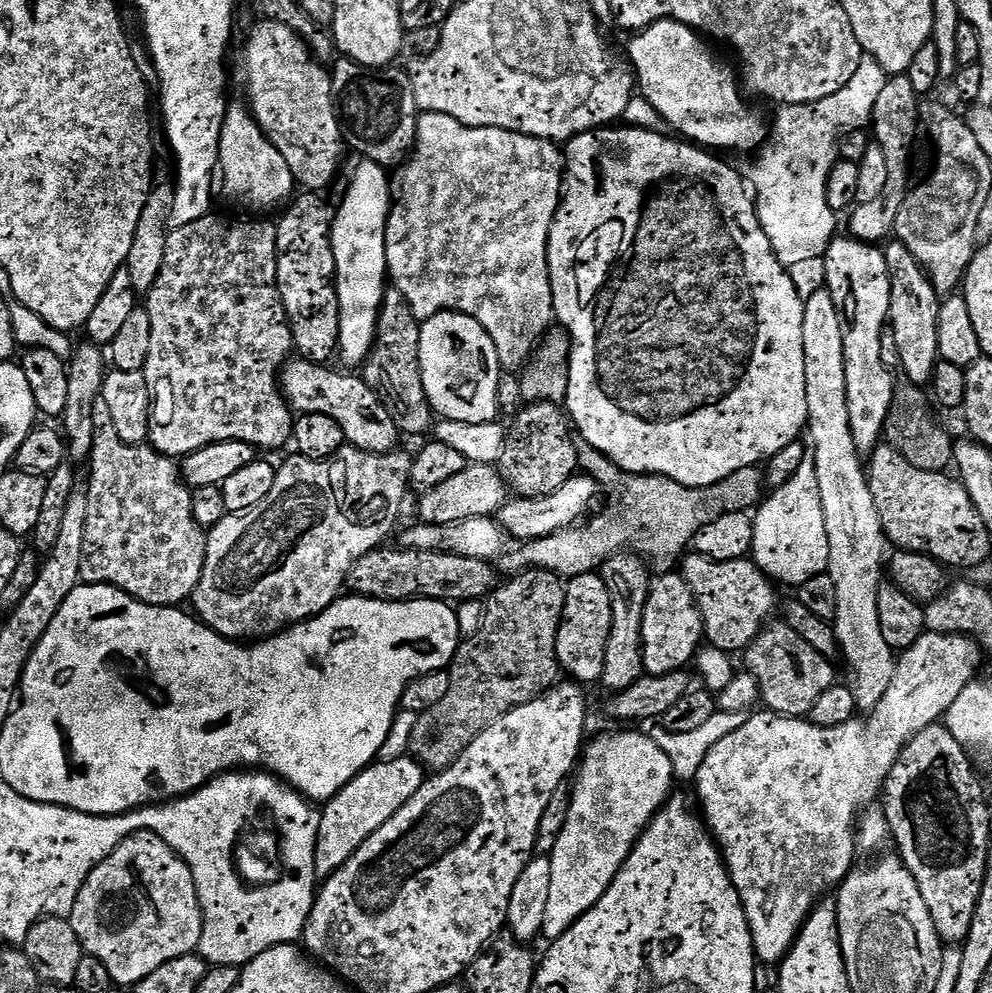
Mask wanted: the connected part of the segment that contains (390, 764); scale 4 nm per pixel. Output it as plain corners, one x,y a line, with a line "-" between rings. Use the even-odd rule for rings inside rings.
408,754
365,768
339,794
327,801
321,818
321,824
324,825
324,848
361,848
425,787
424,772
425,765

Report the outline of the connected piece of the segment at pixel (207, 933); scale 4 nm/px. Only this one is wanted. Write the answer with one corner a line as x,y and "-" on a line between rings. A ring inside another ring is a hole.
232,770
209,780
204,787
186,796
155,805
160,814
154,816
162,820
158,826
160,837
192,867
196,891
200,894
202,912
206,917
198,952
212,966
243,966
265,952
266,946
272,947
272,942
288,944
288,936
303,937
308,917
312,915
312,905
318,899
318,878
312,875
312,863
317,861
316,856
296,856
300,848
312,848
312,832
304,836
296,824
284,824
284,816
280,816
280,820
274,816
266,818
263,809
257,811
260,788
252,788
252,784
260,784
260,780
236,780
236,770
-
263,848
268,856
259,860
256,852
-
248,864
253,868
248,876
249,884
244,881

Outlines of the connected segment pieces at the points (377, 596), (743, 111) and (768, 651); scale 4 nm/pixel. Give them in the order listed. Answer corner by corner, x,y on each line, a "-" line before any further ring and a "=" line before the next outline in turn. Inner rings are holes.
381,546
368,552
349,572
347,587
355,595
368,596
372,600
480,600
496,591
497,569
487,560
471,560
468,557
447,555
442,552
419,552
416,548
401,547
395,552
389,546
=
660,20
631,38
626,56
635,71
639,91
644,91
653,110
670,127
677,128
685,141
704,150
737,148
752,153
765,143
769,125
744,105
745,93
737,73
735,76
703,44
696,29
677,20
=
772,623
764,624
743,653
743,667
756,680
759,699
767,711
781,716
807,717
818,700
837,683
833,661
814,650
788,623

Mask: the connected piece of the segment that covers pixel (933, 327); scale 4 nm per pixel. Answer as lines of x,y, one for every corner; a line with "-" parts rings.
899,240
887,243
884,253
891,278
890,336
894,338
896,354
911,384
927,385
939,362
938,314
942,303
939,292
921,264

